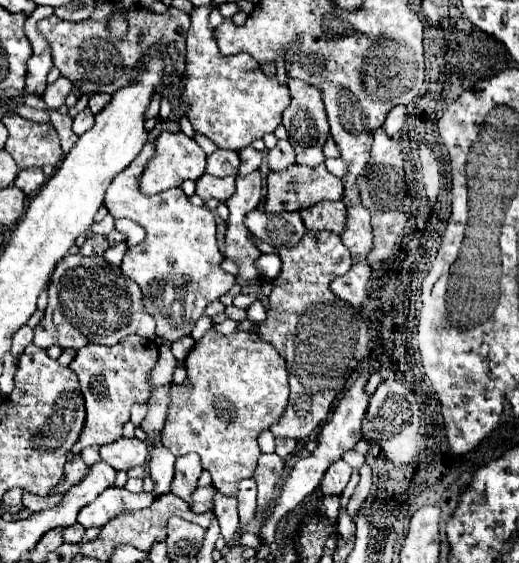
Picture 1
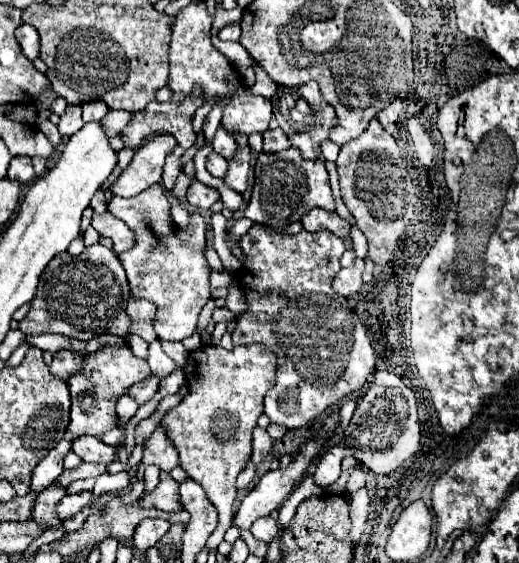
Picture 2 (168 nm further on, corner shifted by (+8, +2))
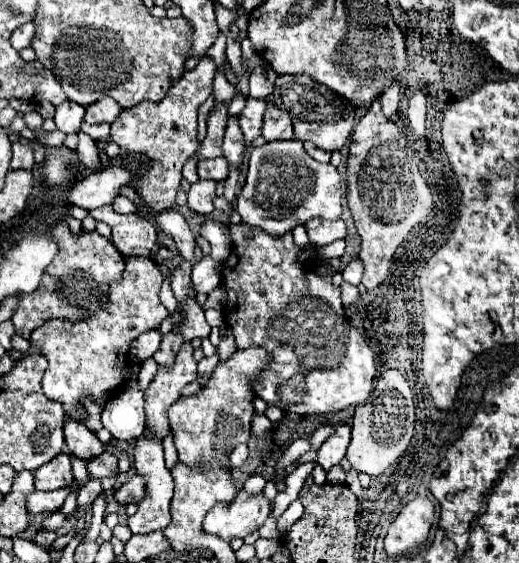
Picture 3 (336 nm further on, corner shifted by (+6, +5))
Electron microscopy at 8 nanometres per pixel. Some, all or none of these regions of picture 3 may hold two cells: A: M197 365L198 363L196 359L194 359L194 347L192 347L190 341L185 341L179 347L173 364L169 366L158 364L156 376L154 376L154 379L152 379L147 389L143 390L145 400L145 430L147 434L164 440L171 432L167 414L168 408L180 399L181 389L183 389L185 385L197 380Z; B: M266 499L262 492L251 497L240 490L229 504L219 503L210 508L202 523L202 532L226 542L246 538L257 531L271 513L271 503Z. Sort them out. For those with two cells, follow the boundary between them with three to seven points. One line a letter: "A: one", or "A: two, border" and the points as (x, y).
A: one
B: one

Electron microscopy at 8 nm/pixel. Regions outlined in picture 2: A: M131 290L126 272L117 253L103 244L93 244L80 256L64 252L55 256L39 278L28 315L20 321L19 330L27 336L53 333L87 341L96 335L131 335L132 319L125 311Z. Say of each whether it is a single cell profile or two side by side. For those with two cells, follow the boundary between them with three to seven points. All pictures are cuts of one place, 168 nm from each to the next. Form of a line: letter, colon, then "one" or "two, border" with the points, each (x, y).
A: one

